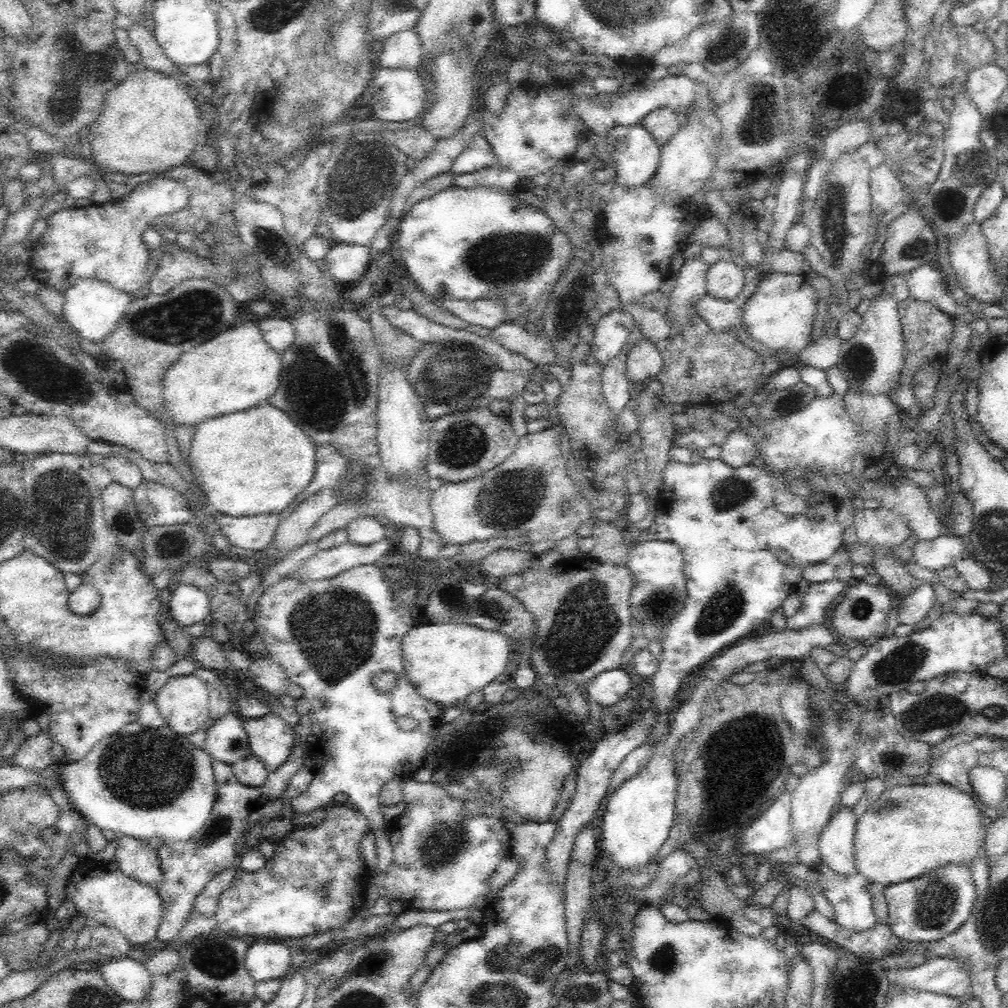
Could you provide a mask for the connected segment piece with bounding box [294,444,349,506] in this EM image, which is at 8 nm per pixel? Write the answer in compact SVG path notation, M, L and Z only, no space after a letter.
M328 444L316 448L316 471L308 487L294 500L294 505L302 503L323 489L333 488L341 480L340 476L348 469L349 461Z

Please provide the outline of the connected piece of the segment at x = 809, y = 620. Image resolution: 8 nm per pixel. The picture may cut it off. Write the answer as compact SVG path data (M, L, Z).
M838 579L810 584L806 592L799 594L800 608L793 616L781 623L790 630L803 629L809 625L822 625L828 606L836 596L840 596L842 591L847 590L848 585Z

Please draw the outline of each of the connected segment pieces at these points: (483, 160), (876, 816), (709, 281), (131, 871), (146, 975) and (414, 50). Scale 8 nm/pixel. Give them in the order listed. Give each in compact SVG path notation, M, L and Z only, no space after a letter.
M484 135L472 136L468 146L456 157L451 166L451 172L455 175L473 173L494 164L495 156L492 147Z
M932 782L928 784L909 784L906 786L894 786L886 788L886 790L878 797L878 800L864 812L860 818L857 818L854 834L854 864L856 870L864 875L871 883L882 884L882 886L888 886L891 884L903 883L905 880L912 880L918 878L918 876L924 876L926 872L934 870L934 868L940 868L944 864L958 864L958 862L972 862L978 855L978 852L982 850L982 842L985 841L985 824L981 822L984 818L980 810L976 807L976 798L974 800L973 795L968 795L962 790L958 790L950 785Z
M737 256L709 265L706 276L707 293L726 301L738 298L745 281L744 266L745 264Z
M120 834L115 839L117 848L114 859L119 869L134 880L154 887L160 886L162 871L157 850L148 846L148 840Z
M119 958L97 967L108 987L128 1002L143 999L152 987L153 975L136 958Z
M414 29L396 32L383 43L383 50L374 60L376 68L422 68L422 45Z

